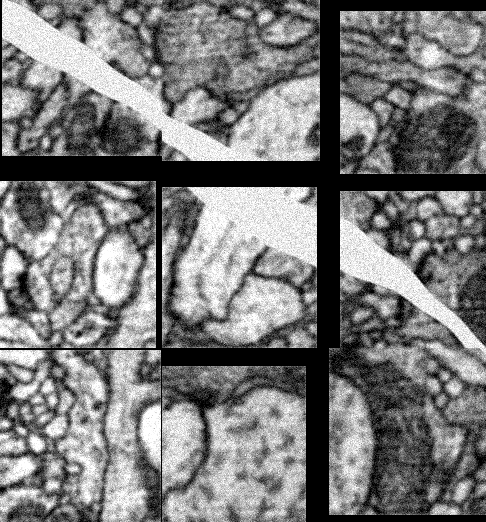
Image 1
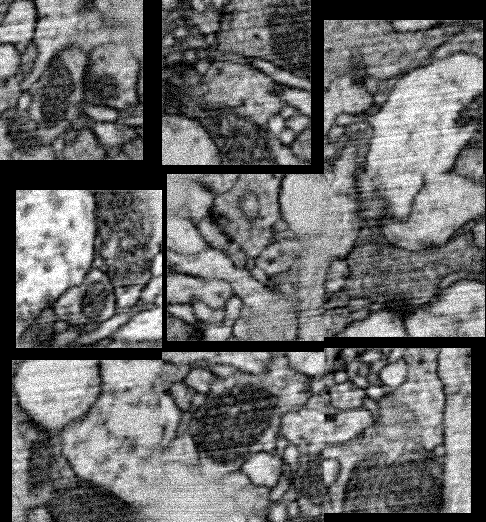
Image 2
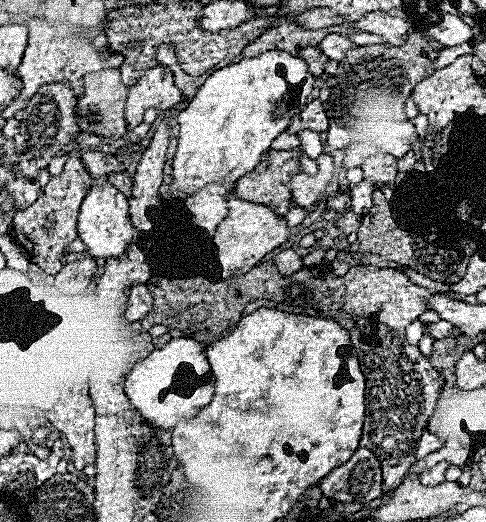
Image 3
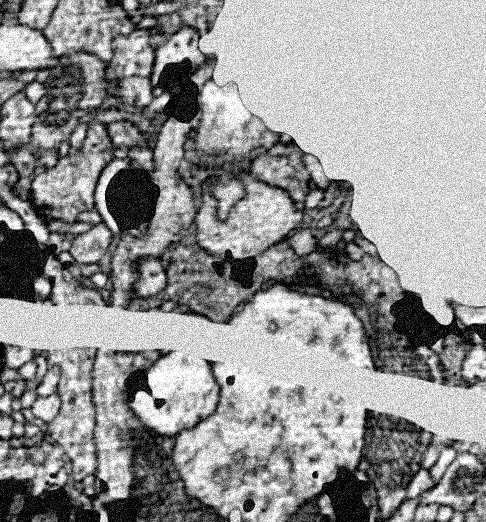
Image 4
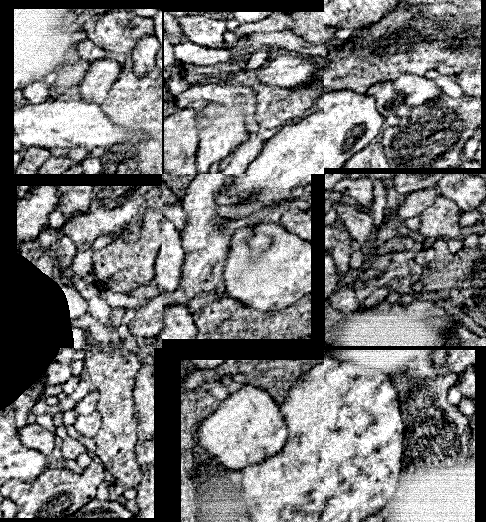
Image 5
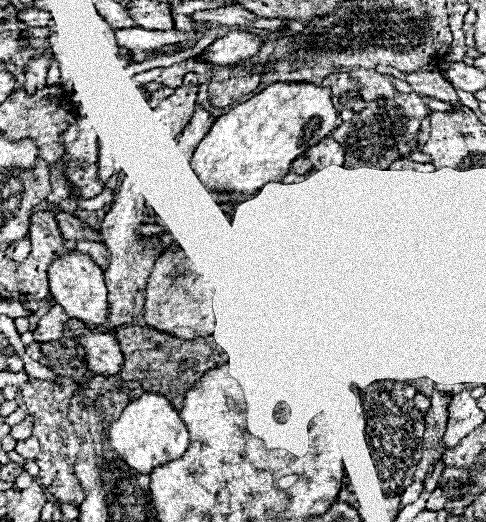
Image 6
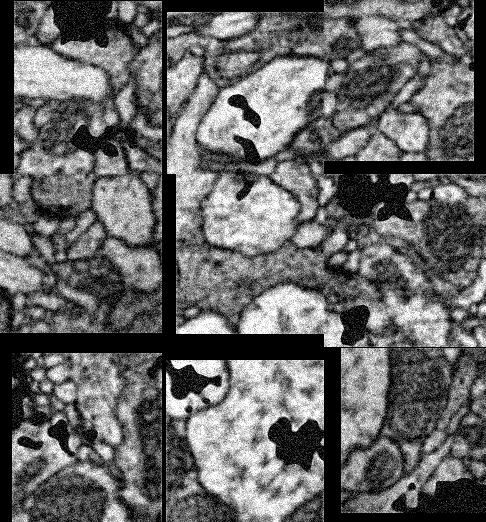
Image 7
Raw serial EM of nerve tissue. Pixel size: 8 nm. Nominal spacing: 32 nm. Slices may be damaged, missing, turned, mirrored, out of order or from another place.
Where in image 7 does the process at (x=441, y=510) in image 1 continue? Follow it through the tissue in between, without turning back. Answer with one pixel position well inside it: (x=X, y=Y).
(x=434, y=442)

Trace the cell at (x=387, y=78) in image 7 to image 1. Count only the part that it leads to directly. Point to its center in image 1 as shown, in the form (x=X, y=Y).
(x=441, y=134)

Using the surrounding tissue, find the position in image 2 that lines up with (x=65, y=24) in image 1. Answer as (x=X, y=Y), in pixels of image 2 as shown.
(x=16, y=9)

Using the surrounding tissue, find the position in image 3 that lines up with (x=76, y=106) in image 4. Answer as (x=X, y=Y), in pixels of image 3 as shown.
(x=53, y=141)

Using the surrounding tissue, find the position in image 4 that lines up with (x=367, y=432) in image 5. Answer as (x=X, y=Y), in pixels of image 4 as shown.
(x=331, y=399)

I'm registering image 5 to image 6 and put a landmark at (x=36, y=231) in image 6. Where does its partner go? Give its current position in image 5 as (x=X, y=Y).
(x=151, y=216)

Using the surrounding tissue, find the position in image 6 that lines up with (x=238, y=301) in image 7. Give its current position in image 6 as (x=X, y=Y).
(x=181, y=381)

